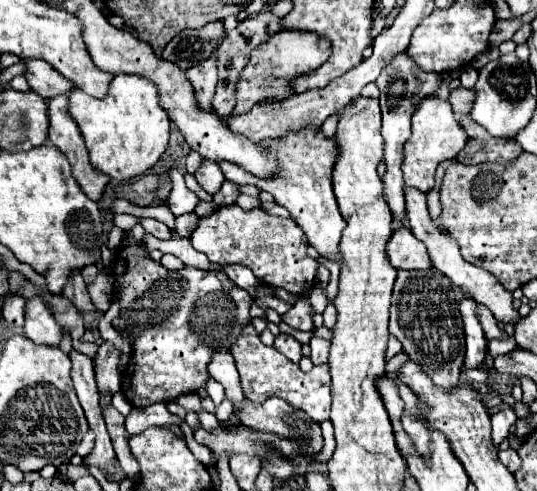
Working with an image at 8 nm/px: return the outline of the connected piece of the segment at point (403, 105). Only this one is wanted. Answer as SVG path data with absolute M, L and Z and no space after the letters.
M406 50L398 52L394 56L394 60L390 64L386 64L386 68L382 68L376 86L380 90L380 108L382 108L382 136L386 140L386 148L384 148L384 162L388 166L386 174L384 174L384 196L386 202L392 210L394 216L398 216L402 220L404 226L408 226L406 220L406 210L404 210L404 178L402 178L402 170L400 170L400 162L402 162L402 146L404 140L410 138L410 118L418 106L418 102L430 94L434 94L436 86L438 86L438 74L430 74L424 72L416 66L416 62L406 54Z

